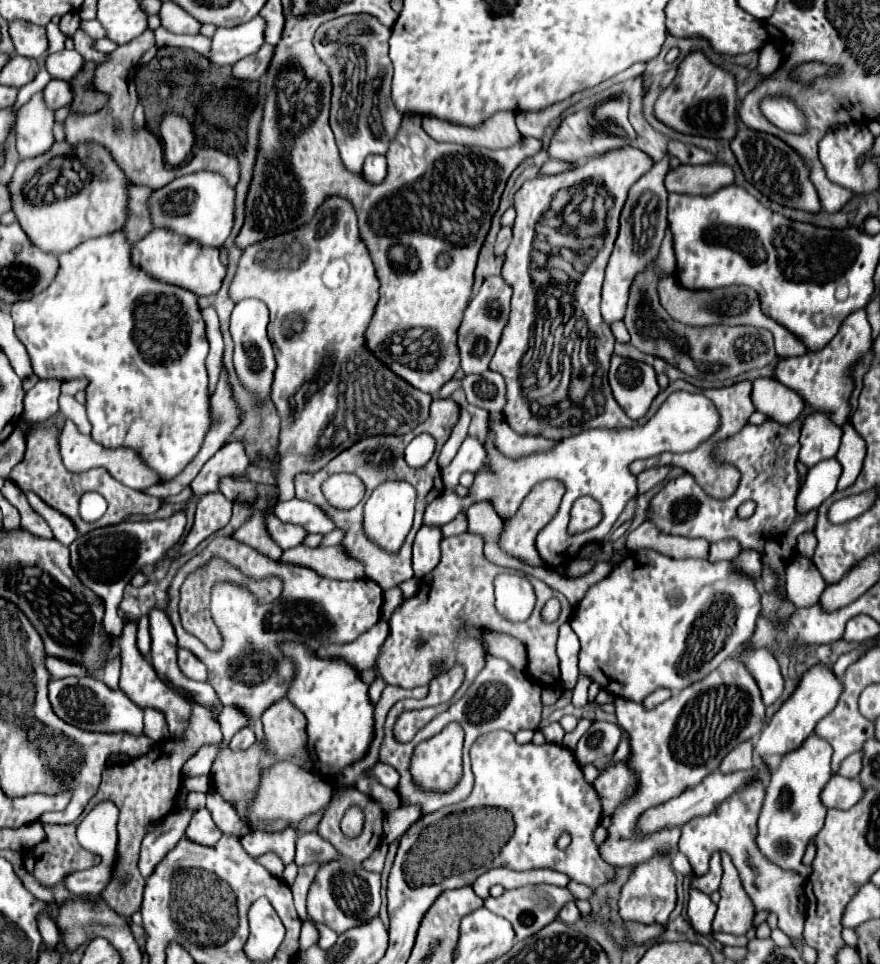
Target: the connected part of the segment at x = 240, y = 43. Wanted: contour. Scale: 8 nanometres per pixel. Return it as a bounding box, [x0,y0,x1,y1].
[211,17,265,65]

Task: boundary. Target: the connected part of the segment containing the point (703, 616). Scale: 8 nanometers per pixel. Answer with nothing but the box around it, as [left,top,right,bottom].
[569,549,761,703]

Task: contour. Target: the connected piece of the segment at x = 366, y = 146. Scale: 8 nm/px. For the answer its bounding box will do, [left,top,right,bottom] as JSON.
[315,15,403,169]

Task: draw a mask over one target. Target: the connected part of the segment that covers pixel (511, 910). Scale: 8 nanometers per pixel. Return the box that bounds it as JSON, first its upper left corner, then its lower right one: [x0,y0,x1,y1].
[485,883,577,939]

